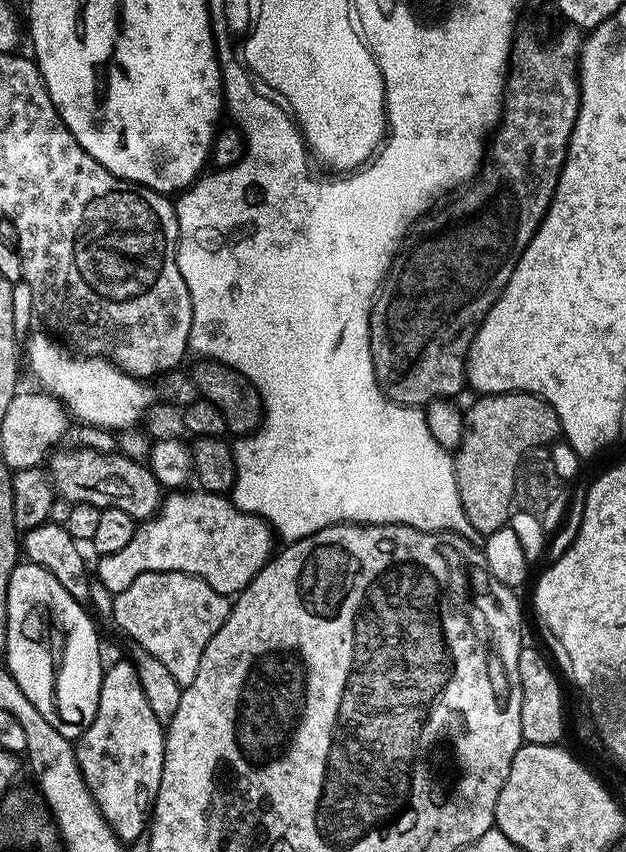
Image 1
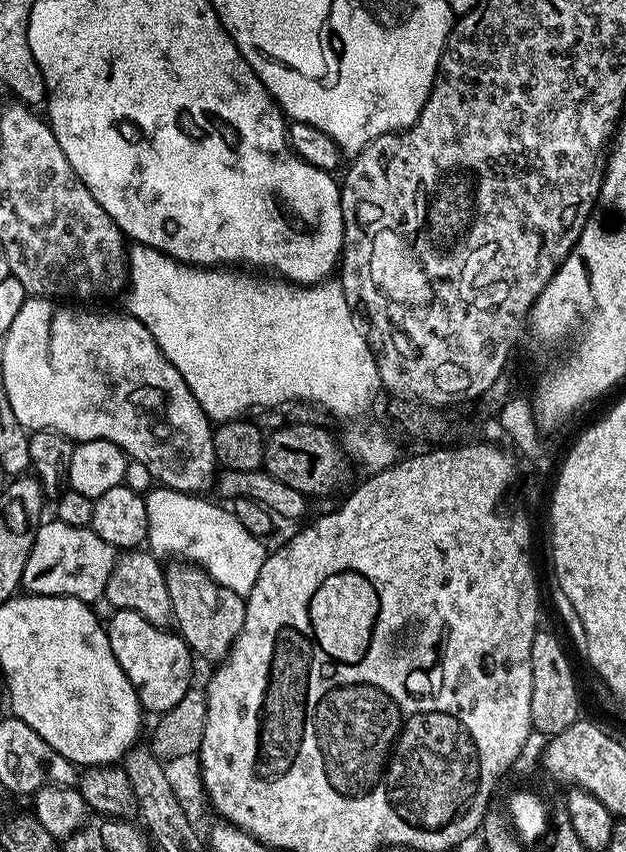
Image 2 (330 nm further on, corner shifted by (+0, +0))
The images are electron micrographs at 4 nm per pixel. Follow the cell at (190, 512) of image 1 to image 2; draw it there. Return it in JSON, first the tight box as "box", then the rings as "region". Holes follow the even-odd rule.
{"box":[20,518,118,602],"region":[[[55,518],[50,522],[41,523],[34,538],[34,546],[30,550],[30,558],[26,558],[26,570],[22,570],[20,588],[25,593],[33,596],[73,596],[85,602],[100,600],[103,597],[108,579],[118,559],[118,549],[110,542],[106,542],[91,527],[79,528],[78,526],[66,526],[66,522]]]}

